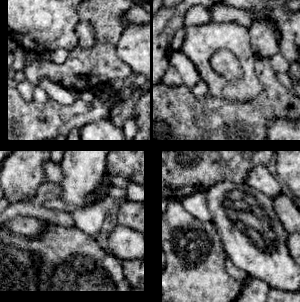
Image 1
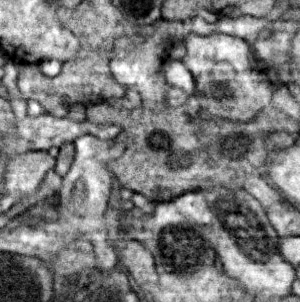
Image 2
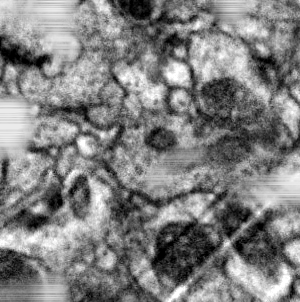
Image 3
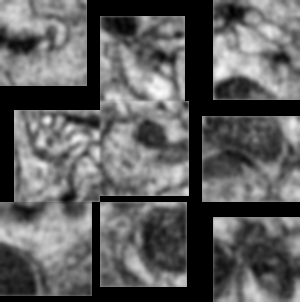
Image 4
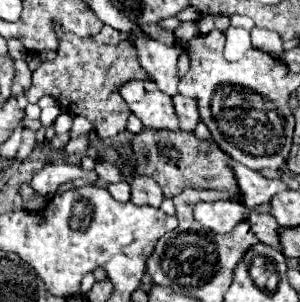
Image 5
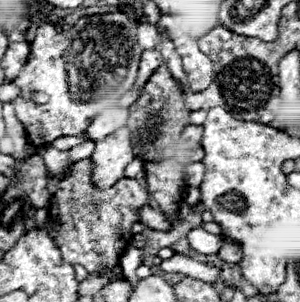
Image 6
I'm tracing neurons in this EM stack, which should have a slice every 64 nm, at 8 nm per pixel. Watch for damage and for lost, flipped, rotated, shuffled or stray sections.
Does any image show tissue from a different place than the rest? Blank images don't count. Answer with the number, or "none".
none

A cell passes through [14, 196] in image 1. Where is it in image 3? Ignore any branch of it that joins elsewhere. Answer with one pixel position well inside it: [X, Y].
[24, 168]

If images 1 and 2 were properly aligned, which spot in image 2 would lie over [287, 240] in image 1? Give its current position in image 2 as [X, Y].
[276, 241]

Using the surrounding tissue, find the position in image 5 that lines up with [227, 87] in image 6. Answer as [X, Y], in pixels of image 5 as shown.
[193, 242]

